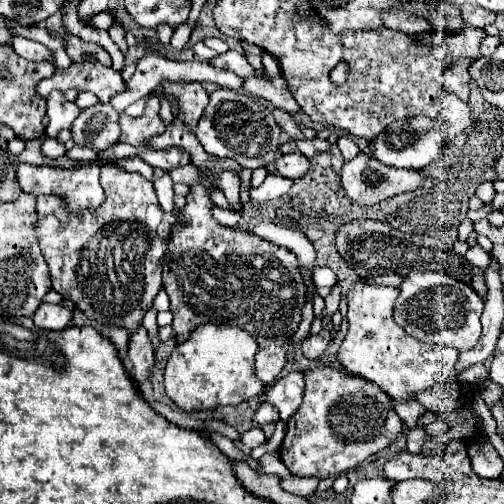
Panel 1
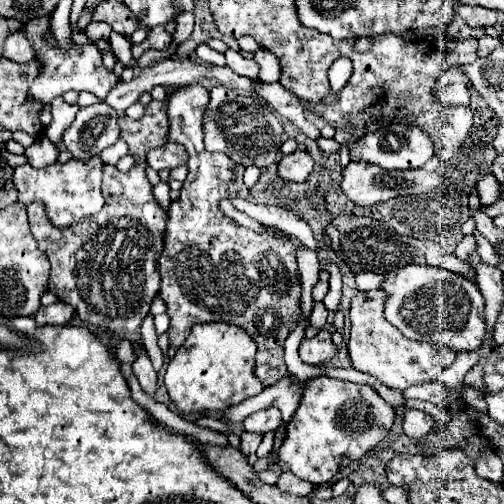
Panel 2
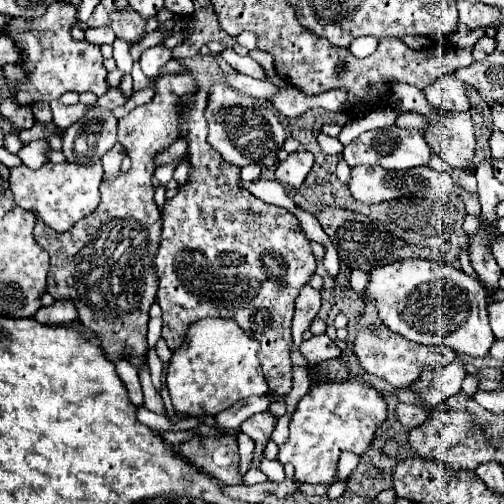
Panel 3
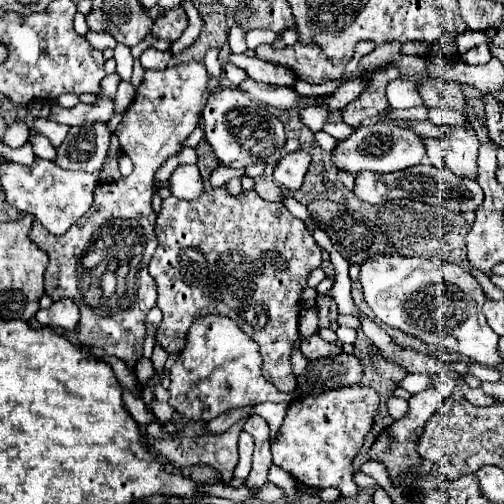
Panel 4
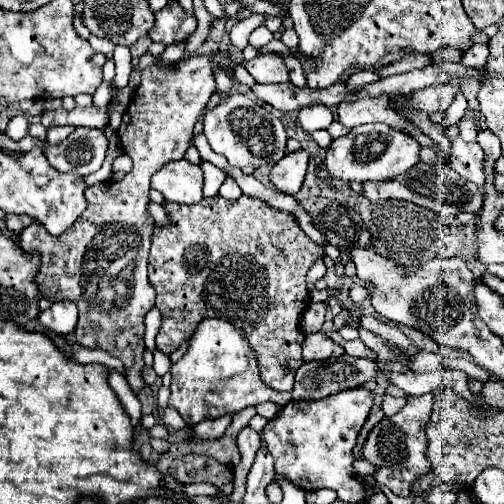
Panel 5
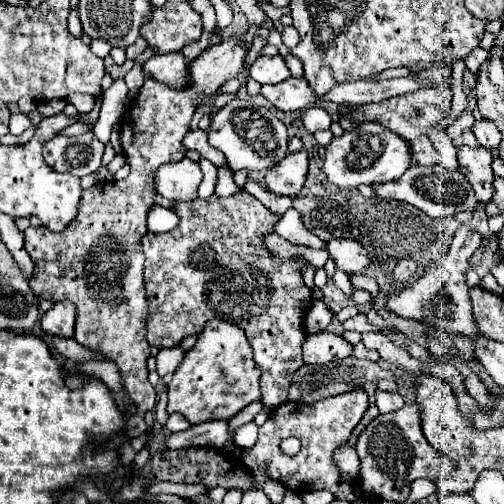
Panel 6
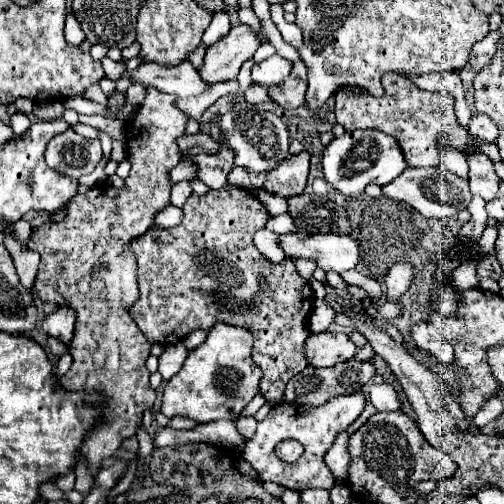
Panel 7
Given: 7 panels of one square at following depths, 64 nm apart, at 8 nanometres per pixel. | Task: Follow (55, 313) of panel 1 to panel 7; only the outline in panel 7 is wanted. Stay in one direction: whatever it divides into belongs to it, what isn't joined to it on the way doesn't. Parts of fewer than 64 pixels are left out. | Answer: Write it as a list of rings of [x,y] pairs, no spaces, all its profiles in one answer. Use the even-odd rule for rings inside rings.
[[[58,308],[56,312],[52,312],[44,318],[42,328],[48,336],[54,336],[60,342],[70,344],[74,330],[76,330],[76,312],[72,312],[70,308]]]

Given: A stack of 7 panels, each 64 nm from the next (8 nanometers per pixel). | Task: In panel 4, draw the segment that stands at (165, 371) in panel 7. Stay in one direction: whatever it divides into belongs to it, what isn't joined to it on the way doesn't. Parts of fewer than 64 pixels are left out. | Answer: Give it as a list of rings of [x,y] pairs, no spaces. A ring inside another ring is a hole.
[[[156,344],[156,346],[154,346],[154,354],[152,354],[152,364],[154,364],[154,368],[156,368],[156,372],[158,372],[158,374],[162,374],[162,372],[164,372],[166,358],[168,358],[168,354],[160,348],[160,344]]]

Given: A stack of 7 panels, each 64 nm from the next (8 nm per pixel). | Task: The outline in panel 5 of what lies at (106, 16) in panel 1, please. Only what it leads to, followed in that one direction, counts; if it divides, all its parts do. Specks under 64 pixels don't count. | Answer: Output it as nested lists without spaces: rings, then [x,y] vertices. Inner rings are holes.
[[[90,36],[90,46],[96,50],[96,52],[100,52],[100,54],[110,54],[110,52],[114,52],[114,44],[108,40],[108,38],[98,38],[98,36]]]

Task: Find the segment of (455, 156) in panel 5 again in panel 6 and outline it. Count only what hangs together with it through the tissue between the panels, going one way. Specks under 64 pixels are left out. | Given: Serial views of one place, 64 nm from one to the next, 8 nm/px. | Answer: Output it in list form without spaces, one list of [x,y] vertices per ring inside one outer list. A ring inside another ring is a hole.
[[[458,146],[458,162],[460,172],[470,180],[476,198],[480,202],[490,202],[494,196],[494,172],[492,172],[492,156],[486,148],[470,148]]]

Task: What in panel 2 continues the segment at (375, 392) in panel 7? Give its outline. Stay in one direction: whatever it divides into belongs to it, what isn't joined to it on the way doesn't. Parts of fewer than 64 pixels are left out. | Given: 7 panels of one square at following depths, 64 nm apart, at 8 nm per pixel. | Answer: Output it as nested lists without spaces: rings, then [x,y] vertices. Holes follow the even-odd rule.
[[[406,408],[402,418],[404,418],[402,428],[412,442],[416,442],[422,434],[428,434],[434,426],[434,418],[422,410],[416,410],[416,408]]]

